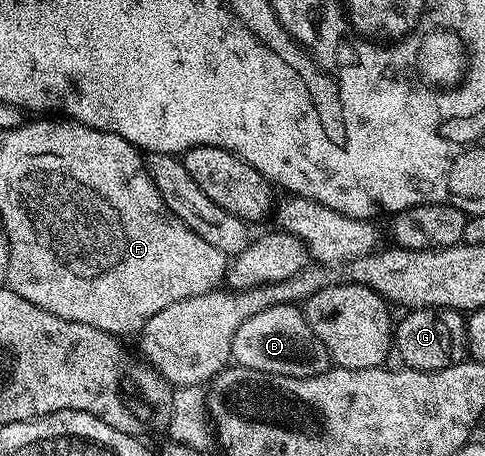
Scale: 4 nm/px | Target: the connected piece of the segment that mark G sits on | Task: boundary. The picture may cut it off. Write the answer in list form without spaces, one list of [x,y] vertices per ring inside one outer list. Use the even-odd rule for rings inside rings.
[[[412,309],[406,314],[408,317],[398,318],[393,329],[393,349],[404,366],[416,369],[422,373],[441,371],[445,367],[453,367],[461,363],[468,356],[467,322],[464,314],[458,309]]]

